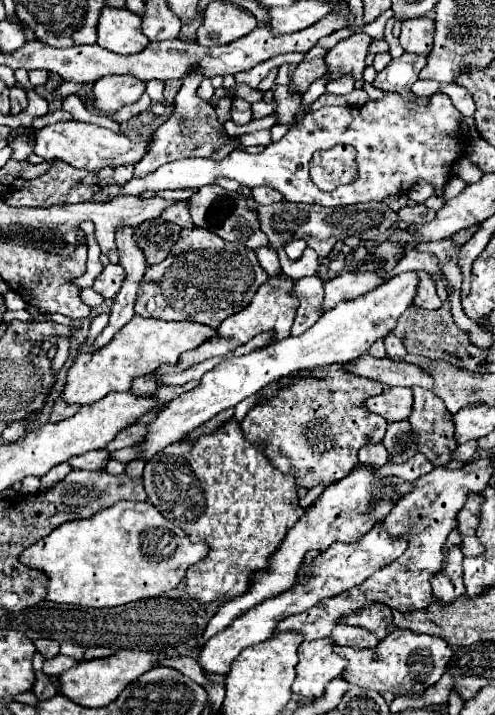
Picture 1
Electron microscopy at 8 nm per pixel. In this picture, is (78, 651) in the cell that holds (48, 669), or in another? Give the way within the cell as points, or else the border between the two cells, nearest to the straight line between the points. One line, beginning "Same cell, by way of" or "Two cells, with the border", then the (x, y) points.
Two cells, with the border (60, 653), (62, 655), (67, 655), (68, 657), (73, 657), (76, 661), (78, 661), (78, 663)

